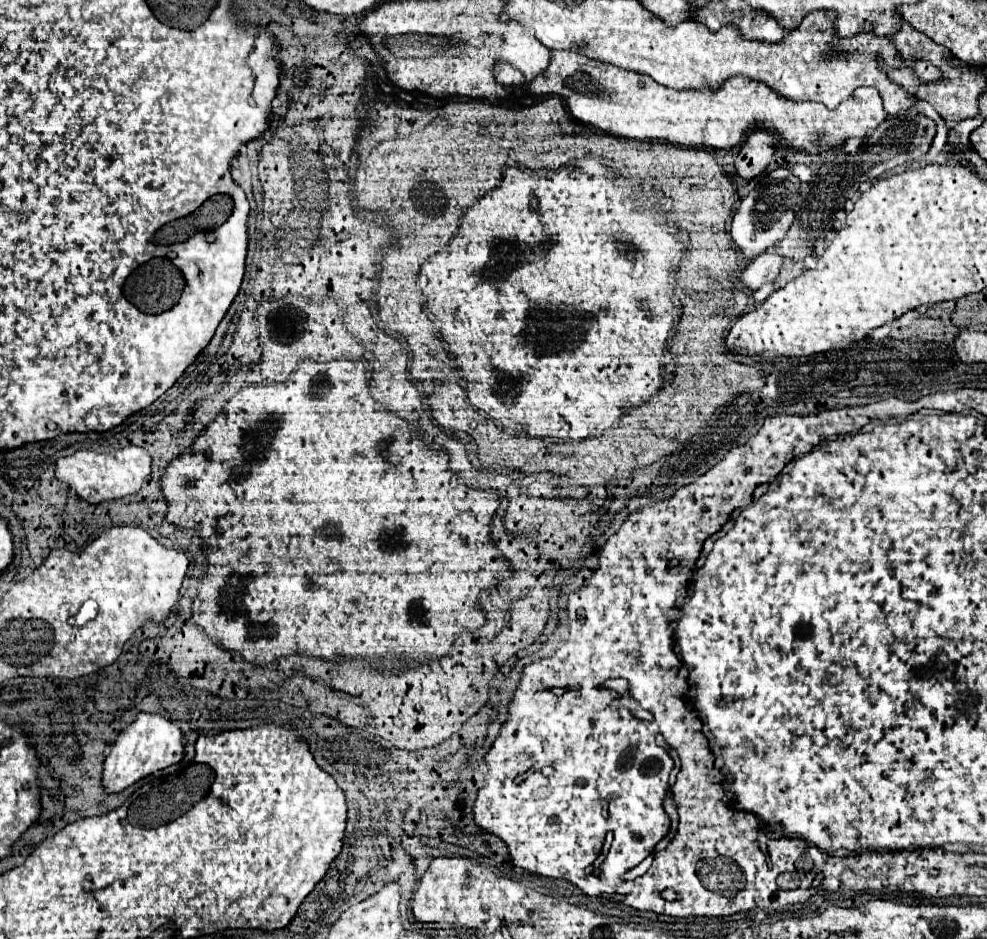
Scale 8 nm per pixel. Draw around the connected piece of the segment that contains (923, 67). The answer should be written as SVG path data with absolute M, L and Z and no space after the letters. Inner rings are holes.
M918 60L916 64L912 64L914 68L914 76L920 80L920 84L928 84L928 82L938 82L944 78L944 74L940 72L940 68L936 68L930 62L922 62Z

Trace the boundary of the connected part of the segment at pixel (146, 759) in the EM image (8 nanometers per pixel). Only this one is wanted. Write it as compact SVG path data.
M142 712L136 722L132 722L126 730L122 730L116 738L116 744L110 750L110 756L104 762L102 772L102 788L106 794L116 794L132 786L134 782L152 776L172 764L178 764L184 758L182 732L174 722L168 722L160 714Z

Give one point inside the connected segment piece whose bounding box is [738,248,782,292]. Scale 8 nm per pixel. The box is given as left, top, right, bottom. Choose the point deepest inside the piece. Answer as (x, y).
(764, 269)

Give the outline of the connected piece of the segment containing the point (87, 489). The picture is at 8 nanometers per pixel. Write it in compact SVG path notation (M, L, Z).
M126 446L122 450L108 452L108 454L78 450L56 462L56 478L68 484L72 490L76 490L76 494L90 504L118 500L138 492L148 474L150 474L150 456L144 448L138 446Z

